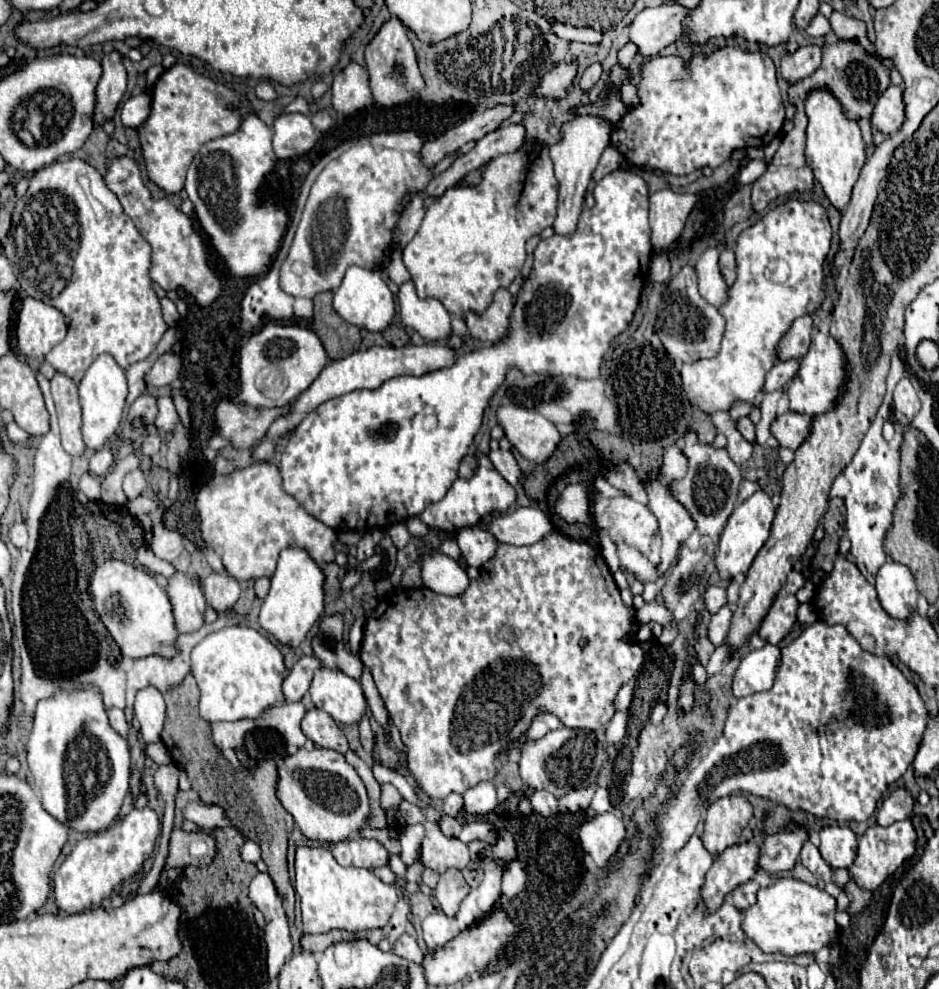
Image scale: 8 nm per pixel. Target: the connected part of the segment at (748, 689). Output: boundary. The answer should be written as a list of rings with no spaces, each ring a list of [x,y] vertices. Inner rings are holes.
[[[765,644],[759,650],[751,650],[739,664],[733,676],[733,694],[743,698],[755,692],[765,692],[773,686],[779,668],[781,648],[777,644]]]

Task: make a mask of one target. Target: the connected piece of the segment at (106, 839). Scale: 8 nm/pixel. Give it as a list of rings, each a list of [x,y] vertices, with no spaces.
[[[149,806],[143,810],[133,808],[123,822],[119,824],[115,822],[107,830],[89,834],[87,838],[79,840],[73,852],[53,874],[53,892],[55,892],[57,908],[67,914],[75,914],[95,904],[101,904],[107,896],[111,896],[113,890],[125,878],[137,874],[143,868],[143,862],[151,856],[157,844],[159,826],[161,822]]]

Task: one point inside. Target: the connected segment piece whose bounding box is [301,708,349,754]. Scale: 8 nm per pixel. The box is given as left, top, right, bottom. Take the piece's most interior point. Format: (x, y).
(318, 725)

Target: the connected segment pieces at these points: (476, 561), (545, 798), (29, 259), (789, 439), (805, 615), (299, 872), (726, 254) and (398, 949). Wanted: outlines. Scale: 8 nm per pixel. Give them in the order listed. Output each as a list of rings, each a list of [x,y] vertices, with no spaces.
[[[463,528],[457,534],[457,542],[463,552],[463,558],[473,568],[485,564],[497,550],[495,536],[489,530],[481,530],[481,528]]]
[[[537,790],[533,792],[533,796],[529,798],[531,800],[531,808],[533,812],[537,814],[547,814],[547,816],[555,816],[559,812],[559,802],[553,794],[545,792],[545,790]]]
[[[79,158],[57,160],[33,174],[27,194],[17,200],[13,210],[11,230],[3,240],[3,254],[13,264],[19,286],[27,296],[69,314],[71,326],[65,340],[57,344],[45,360],[57,372],[67,374],[75,384],[81,382],[87,366],[91,366],[99,354],[111,354],[123,370],[133,362],[145,360],[167,330],[161,316],[161,304],[153,288],[155,284],[151,282],[149,242],[139,234],[131,218],[127,218],[115,194],[107,190],[103,174]]]
[[[787,412],[771,424],[771,432],[779,440],[779,444],[793,452],[795,446],[799,446],[803,438],[807,438],[807,430],[811,430],[811,418],[797,412]]]
[[[811,602],[799,604],[797,618],[799,618],[799,622],[803,622],[803,626],[811,626],[811,624],[817,620],[817,610],[815,610],[815,606],[813,606]]]
[[[303,846],[295,854],[295,892],[301,898],[305,934],[323,934],[333,928],[349,932],[383,928],[397,902],[397,890],[381,882],[373,870],[343,868],[325,846]]]
[[[723,250],[719,256],[719,266],[721,266],[721,274],[723,274],[725,282],[729,286],[733,286],[733,282],[735,282],[735,252]]]
[[[403,934],[395,944],[393,944],[393,954],[409,960],[409,962],[421,962],[421,948],[417,940],[409,934]]]

